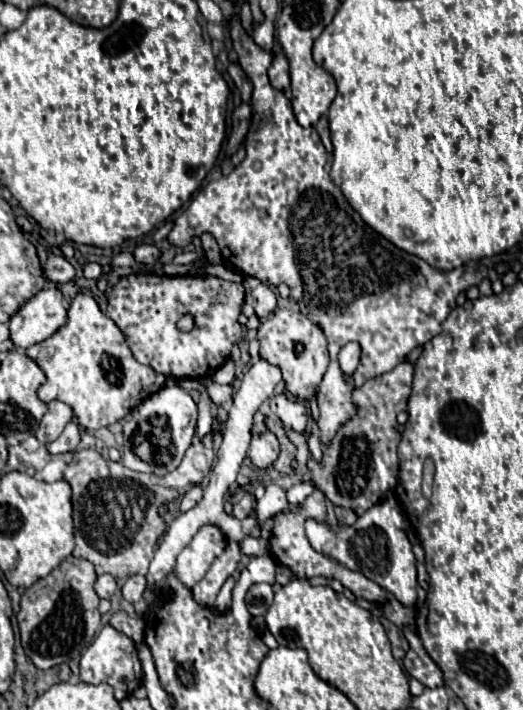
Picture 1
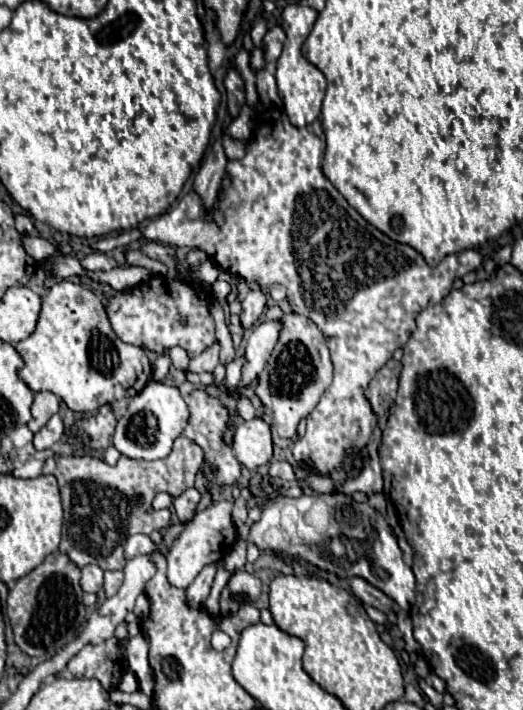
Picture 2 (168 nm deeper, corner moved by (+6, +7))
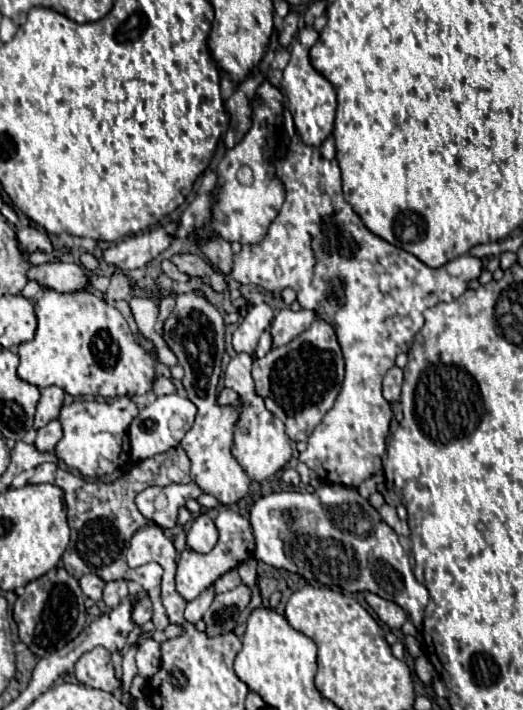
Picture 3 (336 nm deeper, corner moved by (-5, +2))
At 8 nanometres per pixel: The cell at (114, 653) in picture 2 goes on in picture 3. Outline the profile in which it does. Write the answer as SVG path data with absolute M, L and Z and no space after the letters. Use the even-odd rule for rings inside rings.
M95 647L95 649L83 653L79 657L79 661L75 663L73 673L75 673L77 681L87 687L109 691L109 693L117 693L117 689L119 689L119 681L115 679L111 655L103 647Z

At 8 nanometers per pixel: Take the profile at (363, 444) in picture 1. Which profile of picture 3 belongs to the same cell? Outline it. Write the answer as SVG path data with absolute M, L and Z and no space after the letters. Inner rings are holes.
M391 367L387 375L383 377L383 397L389 403L399 401L401 397L401 383L403 383L403 371L399 367Z

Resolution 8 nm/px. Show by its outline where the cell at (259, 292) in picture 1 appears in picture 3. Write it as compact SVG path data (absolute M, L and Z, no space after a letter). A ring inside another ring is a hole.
M267 303L255 305L247 313L247 317L243 319L243 323L235 329L235 333L233 333L233 349L237 353L249 353L249 355L253 355L261 333L271 325L271 321L273 321L271 307Z

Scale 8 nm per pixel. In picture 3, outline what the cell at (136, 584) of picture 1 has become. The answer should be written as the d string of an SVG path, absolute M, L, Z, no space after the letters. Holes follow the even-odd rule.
M109 581L103 589L103 601L107 607L117 607L123 599L129 597L129 589L127 589L127 581Z

